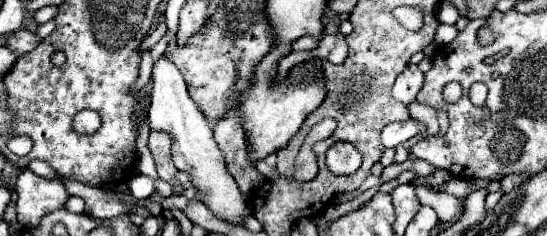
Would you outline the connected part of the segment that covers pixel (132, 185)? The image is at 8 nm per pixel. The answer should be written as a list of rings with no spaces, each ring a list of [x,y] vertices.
[[[139,174],[139,176],[135,176],[135,178],[129,182],[129,190],[131,190],[131,194],[133,194],[135,198],[145,198],[145,196],[153,194],[153,190],[155,190],[155,180],[149,178],[149,176],[145,176],[145,174]]]

